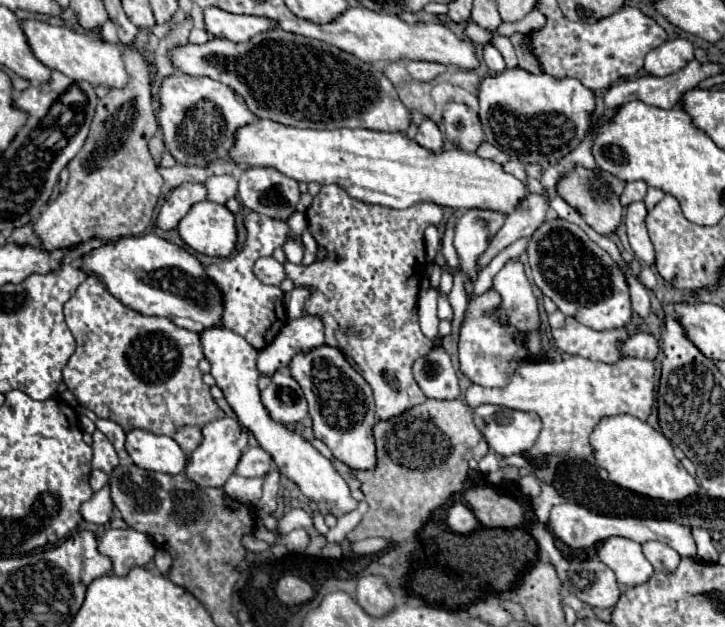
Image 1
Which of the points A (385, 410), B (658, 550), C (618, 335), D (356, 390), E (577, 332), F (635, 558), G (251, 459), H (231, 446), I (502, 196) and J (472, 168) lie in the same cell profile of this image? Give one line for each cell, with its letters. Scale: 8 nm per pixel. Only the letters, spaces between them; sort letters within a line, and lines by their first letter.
A
B
C E
D
F
G
H
I J

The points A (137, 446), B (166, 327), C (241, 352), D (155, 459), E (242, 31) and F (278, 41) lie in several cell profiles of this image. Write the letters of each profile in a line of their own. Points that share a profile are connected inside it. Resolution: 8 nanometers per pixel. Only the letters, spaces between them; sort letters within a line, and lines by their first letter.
A D
B
C
E
F

